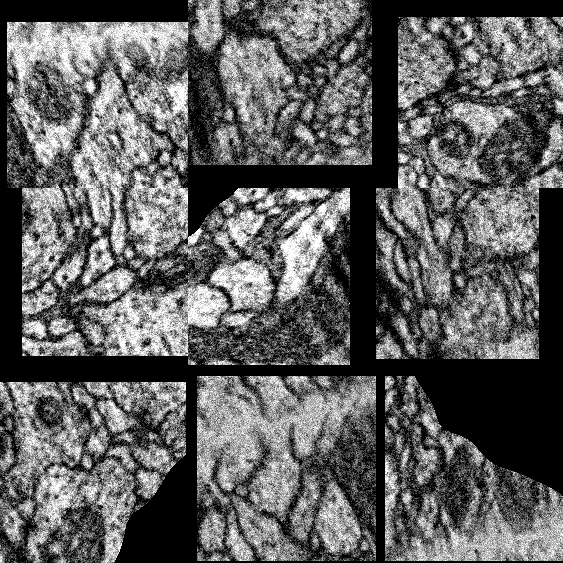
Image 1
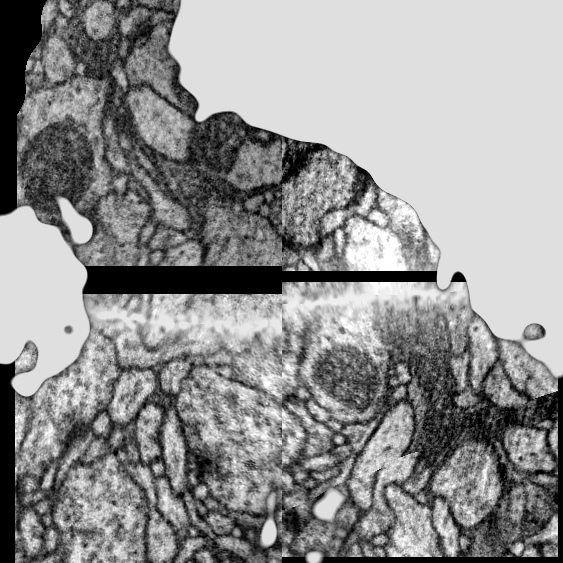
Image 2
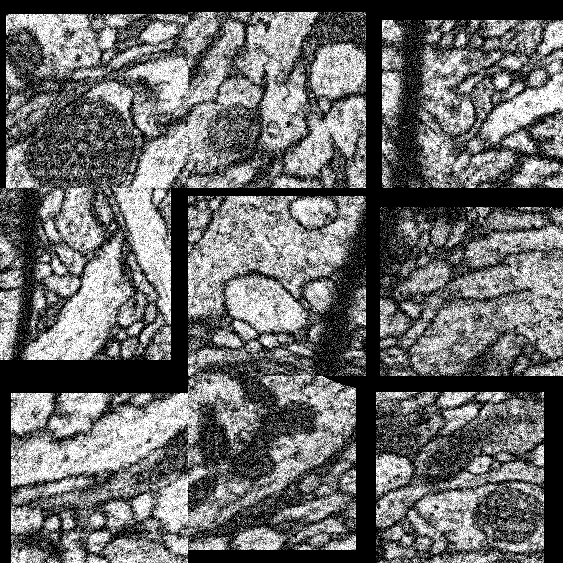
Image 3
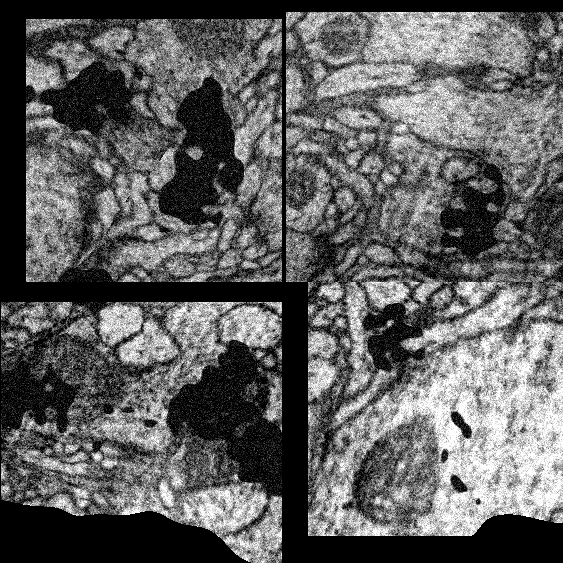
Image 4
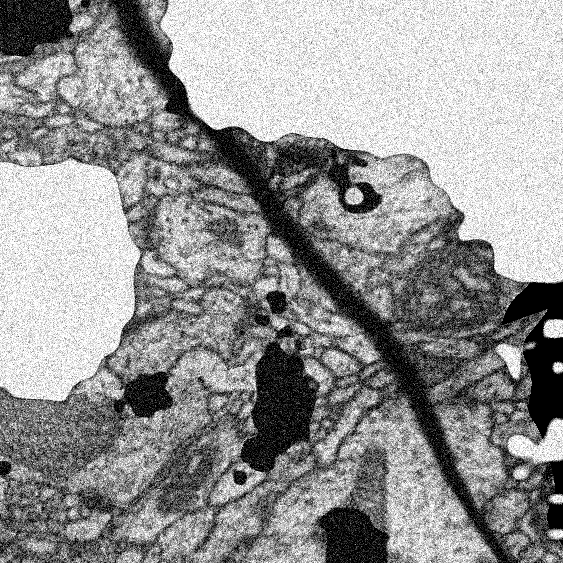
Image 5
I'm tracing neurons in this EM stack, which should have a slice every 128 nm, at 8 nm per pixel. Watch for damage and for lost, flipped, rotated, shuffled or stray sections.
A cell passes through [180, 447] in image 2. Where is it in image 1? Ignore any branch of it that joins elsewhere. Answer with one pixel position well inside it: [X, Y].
[68, 273]

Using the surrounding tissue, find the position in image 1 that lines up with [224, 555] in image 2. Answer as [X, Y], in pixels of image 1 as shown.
[398, 529]

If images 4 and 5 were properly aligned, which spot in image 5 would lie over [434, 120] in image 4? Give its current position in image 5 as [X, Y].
[312, 205]

